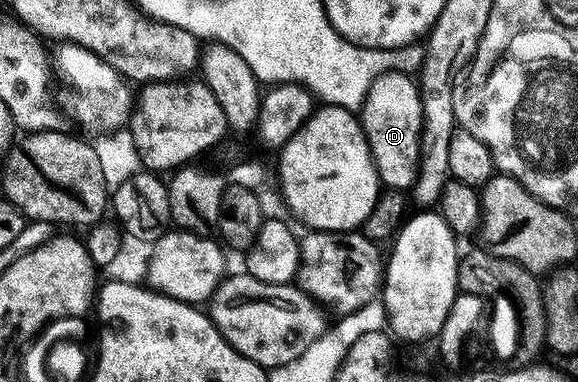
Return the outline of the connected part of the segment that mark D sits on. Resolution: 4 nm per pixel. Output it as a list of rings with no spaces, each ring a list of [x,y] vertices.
[[[403,72],[377,76],[375,82],[371,82],[371,90],[367,90],[359,119],[377,168],[378,181],[385,188],[412,189],[421,162],[423,110],[418,81]]]

